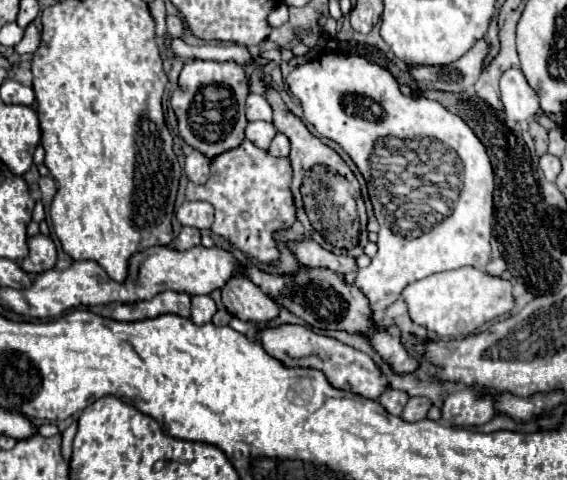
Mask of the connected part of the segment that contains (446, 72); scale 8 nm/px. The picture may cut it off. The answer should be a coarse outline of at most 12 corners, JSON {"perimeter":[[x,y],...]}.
{"perimeter":[[478,40],[444,66],[408,66],[418,86],[464,92],[474,86],[488,54]]}

